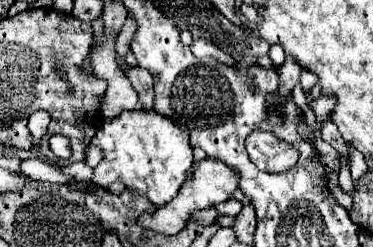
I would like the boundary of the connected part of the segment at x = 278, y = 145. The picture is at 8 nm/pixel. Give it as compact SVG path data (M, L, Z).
M251 133L247 139L247 151L251 161L269 173L279 173L287 167L293 167L299 157L289 143L279 141L269 133Z

